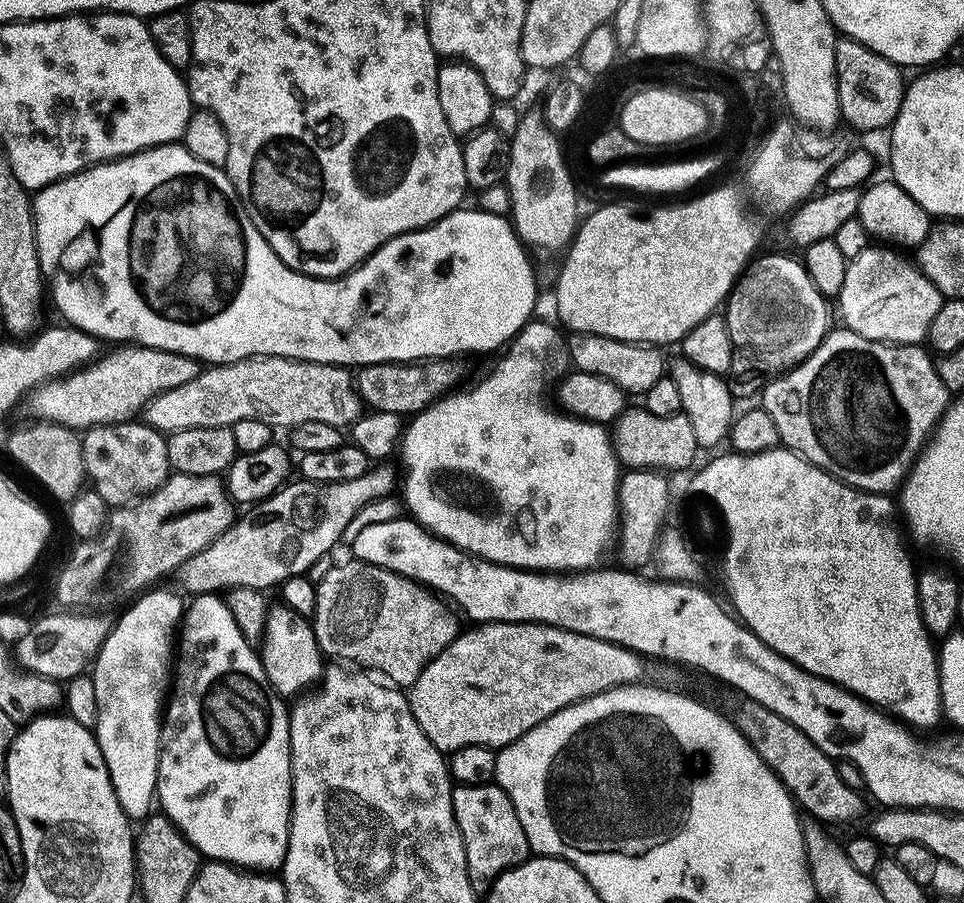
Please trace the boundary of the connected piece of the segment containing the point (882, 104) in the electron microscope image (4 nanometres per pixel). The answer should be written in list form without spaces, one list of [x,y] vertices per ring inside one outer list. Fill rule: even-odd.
[[[840,38],[836,42],[836,73],[843,123],[850,124],[860,132],[891,129],[904,105],[906,91],[905,73],[900,65],[882,58],[873,48],[867,48],[865,44]]]

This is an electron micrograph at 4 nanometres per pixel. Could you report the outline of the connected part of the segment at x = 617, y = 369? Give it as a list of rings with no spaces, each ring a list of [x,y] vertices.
[[[577,332],[567,337],[570,364],[575,371],[606,378],[633,397],[642,398],[659,380],[665,379],[666,364],[659,347],[646,344],[627,344],[614,338]]]

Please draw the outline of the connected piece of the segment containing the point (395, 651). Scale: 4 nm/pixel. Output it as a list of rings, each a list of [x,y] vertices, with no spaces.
[[[355,558],[349,561],[349,564],[340,564],[330,569],[316,588],[314,627],[320,651],[325,657],[332,659],[333,656],[336,659],[333,661],[371,670],[401,689],[411,689],[418,678],[422,678],[426,666],[437,660],[462,635],[461,617],[425,585],[408,580],[389,568],[370,566]]]

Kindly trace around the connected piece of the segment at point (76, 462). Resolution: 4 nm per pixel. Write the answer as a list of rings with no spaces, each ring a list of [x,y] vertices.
[[[28,422],[8,440],[8,452],[56,500],[72,502],[86,488],[88,471],[83,439],[72,429],[57,424]]]

